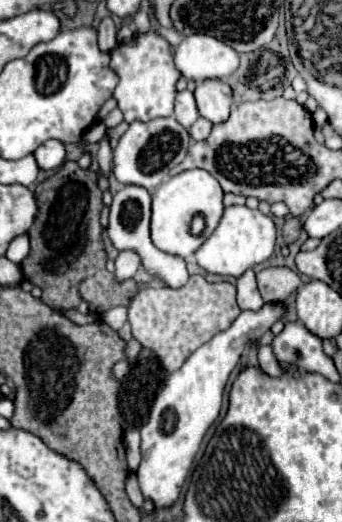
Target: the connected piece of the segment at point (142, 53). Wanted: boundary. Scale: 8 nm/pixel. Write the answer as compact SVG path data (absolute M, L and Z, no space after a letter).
M151 29L143 35L137 35L135 43L131 43L131 45L117 45L111 51L109 67L119 77L119 85L115 87L113 97L119 105L119 109L123 111L127 123L131 123L135 119L151 121L157 117L173 115L173 101L177 95L175 83L179 81L181 73L175 67L169 41L165 37L161 37L155 29Z

